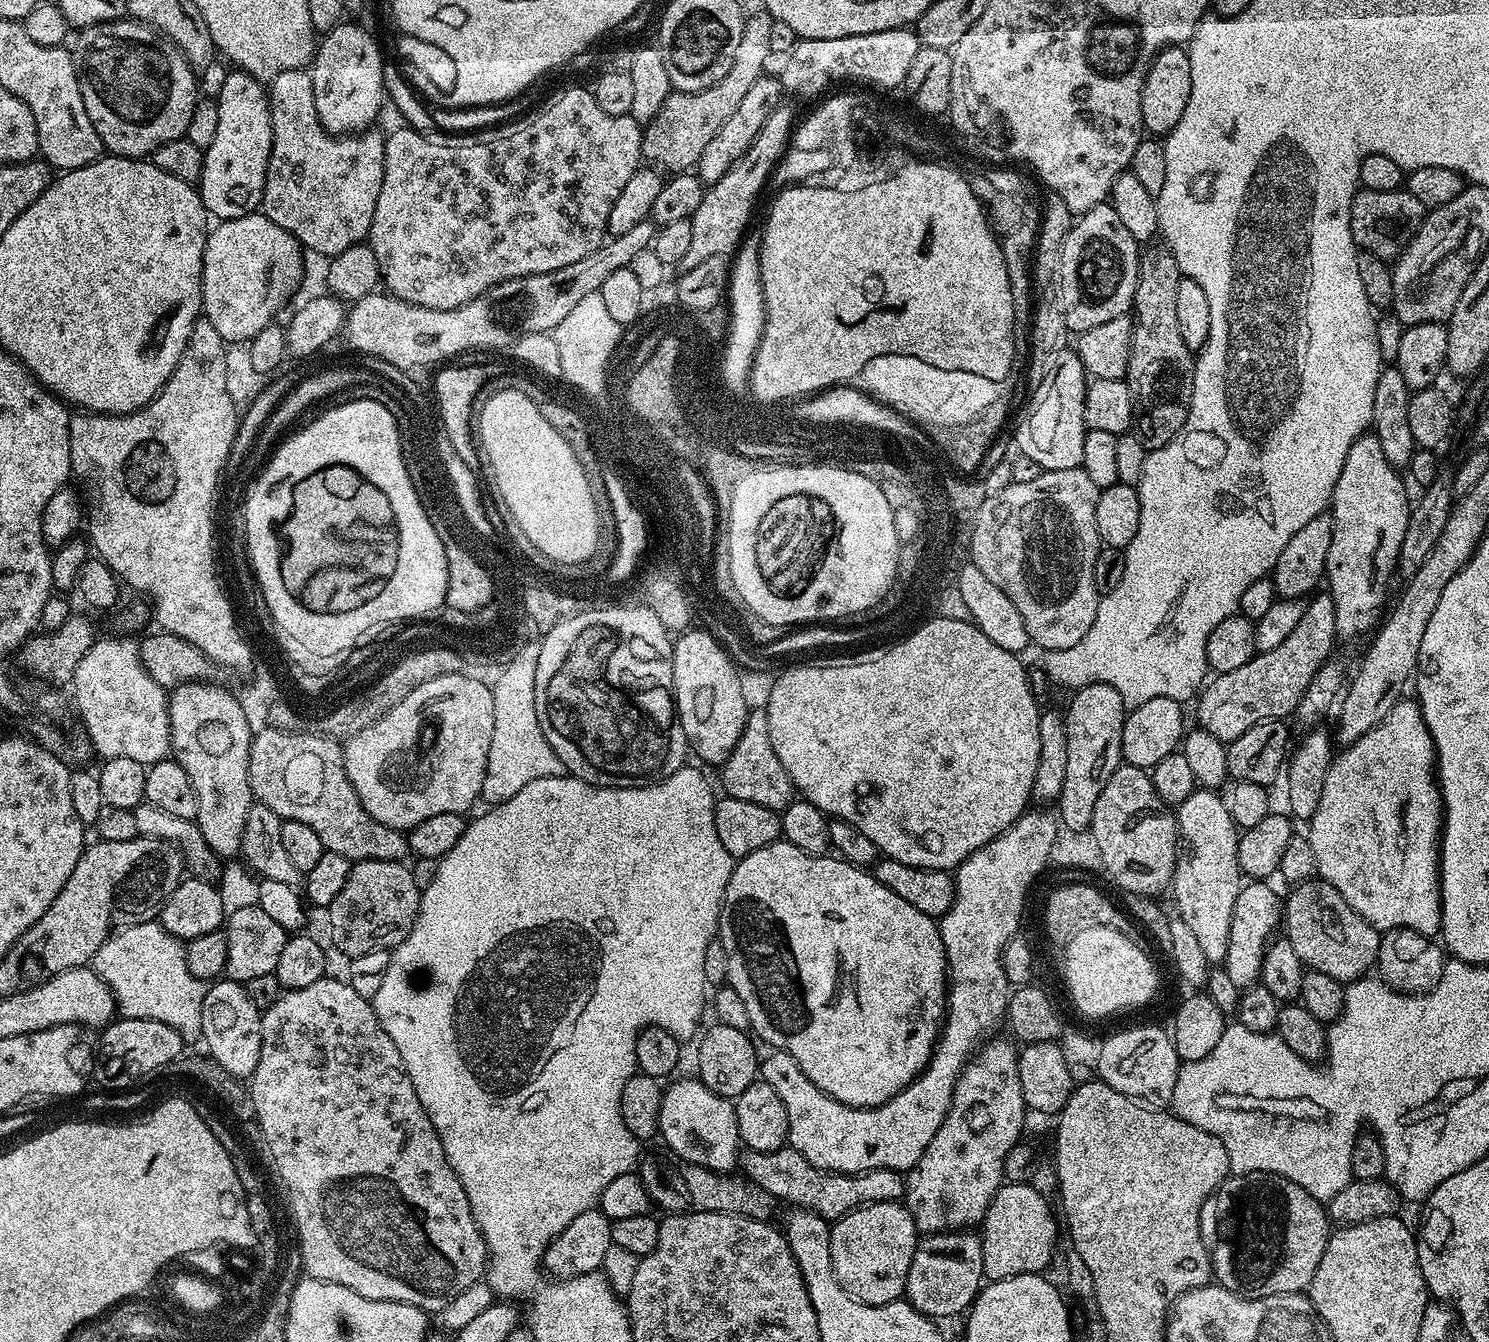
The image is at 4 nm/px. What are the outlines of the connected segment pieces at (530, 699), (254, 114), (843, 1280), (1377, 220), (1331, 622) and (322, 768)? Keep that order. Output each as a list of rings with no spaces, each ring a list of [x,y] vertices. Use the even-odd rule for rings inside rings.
[[[528,642],[528,652],[500,676],[500,688],[492,688],[494,698],[494,734],[490,738],[490,754],[486,762],[486,778],[482,778],[480,800],[488,806],[514,798],[522,786],[538,782],[538,778],[554,778],[565,775],[562,758],[554,754],[554,746],[546,742],[542,734],[542,722],[538,722],[538,710],[534,706],[534,674],[538,674],[536,642]]]
[[[232,70],[221,82],[220,96],[215,97],[215,102],[218,106],[218,131],[214,134],[214,142],[210,142],[210,146],[204,149],[204,165],[198,181],[198,191],[209,217],[221,221],[242,218],[263,205],[266,166],[270,162],[272,149],[272,119],[265,85],[250,73],[241,70]]]
[[[900,1202],[867,1204],[846,1213],[830,1228],[830,1258],[840,1285],[863,1304],[889,1304],[905,1295],[907,1274],[917,1250],[918,1233],[910,1210]]]
[[[1360,190],[1352,199],[1352,209],[1348,215],[1348,230],[1352,233],[1357,249],[1392,262],[1404,251],[1408,241],[1415,236],[1425,215],[1424,204],[1418,202],[1418,198],[1414,198],[1414,194],[1406,190],[1394,192]]]
[[[1313,595],[1305,603],[1302,618],[1286,642],[1269,652],[1257,652],[1246,666],[1213,675],[1205,683],[1195,701],[1199,727],[1214,734],[1214,738],[1231,742],[1242,738],[1242,734],[1258,722],[1284,720],[1295,713],[1302,694],[1306,694],[1306,686],[1310,686],[1310,678],[1314,678],[1321,664],[1331,657],[1328,655],[1332,652],[1332,643],[1338,640],[1334,602],[1331,595],[1320,595]]]
[[[271,726],[257,731],[250,746],[250,766],[248,777],[253,797],[259,803],[270,806],[281,821],[293,820],[306,822],[318,838],[322,838],[322,846],[334,854],[342,854],[342,858],[357,860],[398,860],[403,861],[409,855],[408,837],[401,829],[382,826],[358,802],[358,794],[354,794],[354,786],[350,786],[350,778],[346,778],[344,769],[344,750],[341,741],[322,736],[315,732],[287,732]]]

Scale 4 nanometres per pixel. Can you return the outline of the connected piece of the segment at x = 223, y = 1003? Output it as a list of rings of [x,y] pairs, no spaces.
[[[217,979],[202,998],[202,1044],[208,1047],[210,1060],[240,1082],[251,1078],[258,1066],[258,1054],[262,1054],[261,1015],[261,1009],[250,1002],[250,994],[237,980]]]

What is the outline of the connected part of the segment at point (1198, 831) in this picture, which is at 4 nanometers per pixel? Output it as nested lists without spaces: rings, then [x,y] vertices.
[[[1197,790],[1186,798],[1174,812],[1176,817],[1176,834],[1178,847],[1176,849],[1176,869],[1172,875],[1170,893],[1176,899],[1175,915],[1190,926],[1190,931],[1196,935],[1197,941],[1206,954],[1209,965],[1223,965],[1226,958],[1226,946],[1230,946],[1230,918],[1234,914],[1234,901],[1242,887],[1242,873],[1238,862],[1238,842],[1240,832],[1236,823],[1230,818],[1228,805],[1223,799],[1216,797],[1217,793],[1212,790]]]

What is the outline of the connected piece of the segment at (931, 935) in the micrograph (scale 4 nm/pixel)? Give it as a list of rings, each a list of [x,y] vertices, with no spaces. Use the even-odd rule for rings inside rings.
[[[783,838],[770,846],[762,846],[762,850],[754,850],[754,854],[741,856],[735,861],[720,907],[718,938],[722,942],[722,950],[726,950],[727,983],[746,1005],[751,1031],[772,1044],[768,1046],[773,1049],[790,1054],[806,1078],[810,1078],[810,1082],[814,1082],[814,1086],[830,1098],[851,1108],[877,1108],[894,1098],[894,1094],[912,1083],[928,1067],[948,1011],[948,959],[940,926],[933,917],[922,914],[922,910],[898,898],[894,890],[886,890],[886,886],[882,886],[871,871],[857,868],[855,864],[832,854],[811,856]]]

